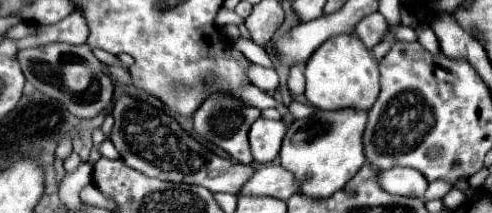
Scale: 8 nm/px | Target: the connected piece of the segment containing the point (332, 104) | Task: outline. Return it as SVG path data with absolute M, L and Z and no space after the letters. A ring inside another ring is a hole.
M335 35L327 39L307 61L305 81L305 97L317 109L371 109L379 95L379 65L355 35Z

